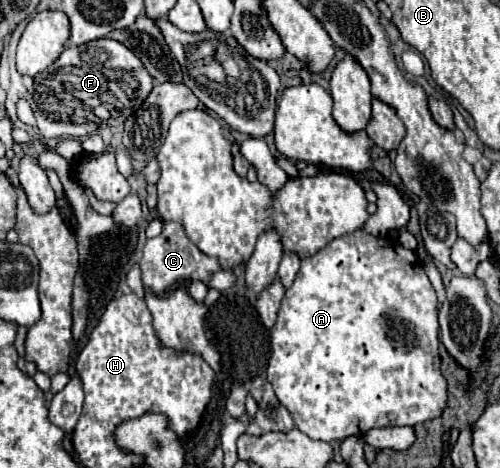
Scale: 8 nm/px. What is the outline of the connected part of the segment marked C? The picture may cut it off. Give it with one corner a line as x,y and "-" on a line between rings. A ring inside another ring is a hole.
167,222
157,238
147,240
143,250
141,270
143,270
145,288
155,294
165,294
185,280
203,280
207,284
209,276
219,270
219,260
199,252
199,248
195,248
195,244
191,244
187,236
183,236
183,228
179,228
179,224

